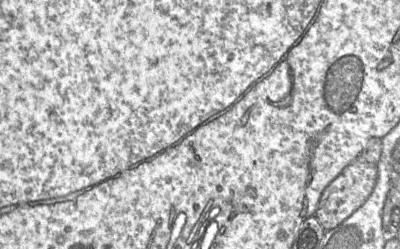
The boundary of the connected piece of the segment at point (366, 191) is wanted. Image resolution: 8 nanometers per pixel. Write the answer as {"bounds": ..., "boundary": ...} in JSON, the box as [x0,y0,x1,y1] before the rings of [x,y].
{"bounds":[315,159,377,231],"boundary":[[[358,159],[346,166],[323,190],[315,216],[327,231],[334,229],[362,206],[372,193],[377,167]]]}

